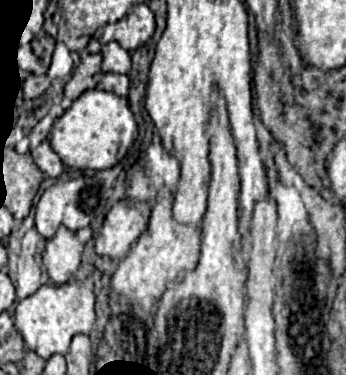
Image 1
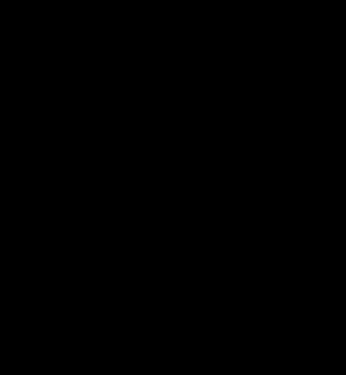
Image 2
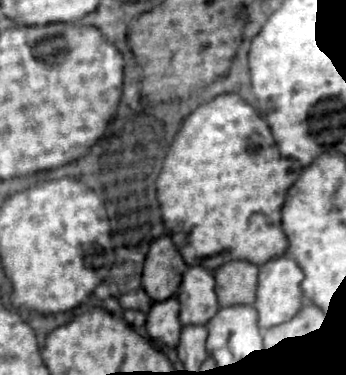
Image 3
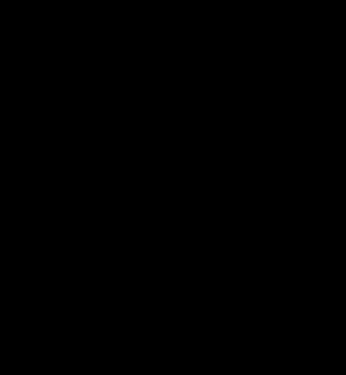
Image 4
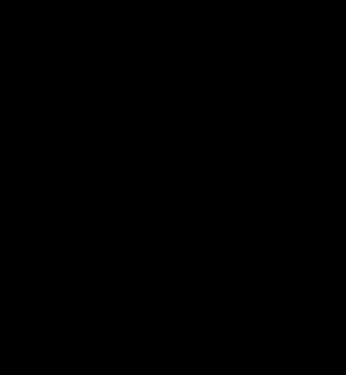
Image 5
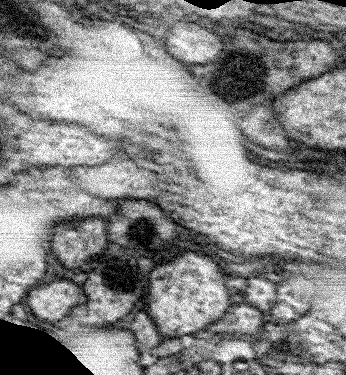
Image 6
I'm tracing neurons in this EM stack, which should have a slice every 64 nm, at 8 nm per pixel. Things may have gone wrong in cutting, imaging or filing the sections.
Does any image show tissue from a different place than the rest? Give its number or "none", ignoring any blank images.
3

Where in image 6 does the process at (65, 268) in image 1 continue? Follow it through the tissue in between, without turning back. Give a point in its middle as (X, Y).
(51, 304)

